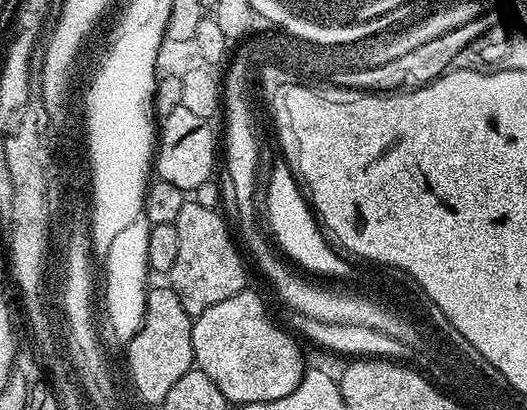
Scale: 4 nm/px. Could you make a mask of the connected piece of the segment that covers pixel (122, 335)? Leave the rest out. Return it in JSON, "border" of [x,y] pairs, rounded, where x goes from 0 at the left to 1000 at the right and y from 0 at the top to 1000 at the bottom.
{"border":[[[273,532],[258,537],[220,573],[216,590],[211,593],[211,615],[203,622],[199,676],[222,702],[214,707],[207,732],[195,741],[195,759],[207,768],[207,800],[230,844],[243,841],[271,795],[275,759],[268,751],[268,720],[279,710],[275,673],[285,671],[279,639],[279,580],[285,554],[281,537]]]}

